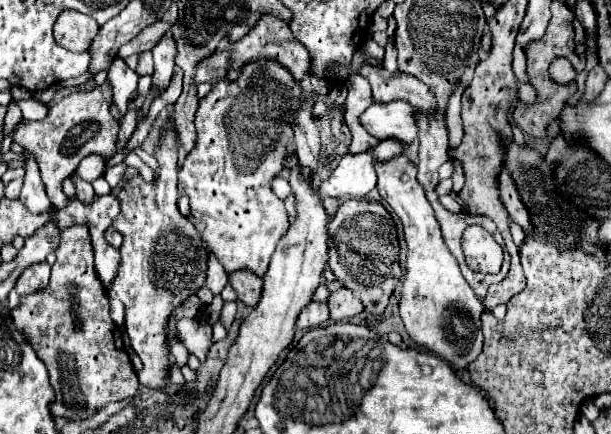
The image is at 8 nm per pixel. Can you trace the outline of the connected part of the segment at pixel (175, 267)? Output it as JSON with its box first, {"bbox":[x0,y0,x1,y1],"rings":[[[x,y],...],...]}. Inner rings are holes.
{"bbox":[108,122,206,388],"rings":[[[172,122],[166,124],[166,132],[162,136],[162,144],[156,150],[154,158],[160,164],[160,172],[156,172],[156,180],[152,184],[144,182],[142,176],[134,176],[132,180],[128,180],[128,184],[118,192],[118,198],[122,202],[122,212],[114,222],[114,228],[124,236],[120,254],[122,254],[122,262],[118,266],[118,274],[116,278],[110,282],[108,288],[108,296],[110,298],[118,298],[124,308],[126,308],[126,316],[124,316],[124,328],[130,336],[130,344],[134,348],[134,352],[140,356],[144,368],[138,372],[138,380],[144,386],[150,388],[164,388],[164,384],[168,382],[168,346],[166,346],[166,320],[172,314],[172,310],[182,304],[192,292],[196,292],[204,280],[206,280],[206,244],[202,242],[200,234],[196,232],[194,224],[184,218],[178,212],[178,188],[176,188],[176,160],[178,160],[178,140],[176,140],[176,132],[172,128]]]}

